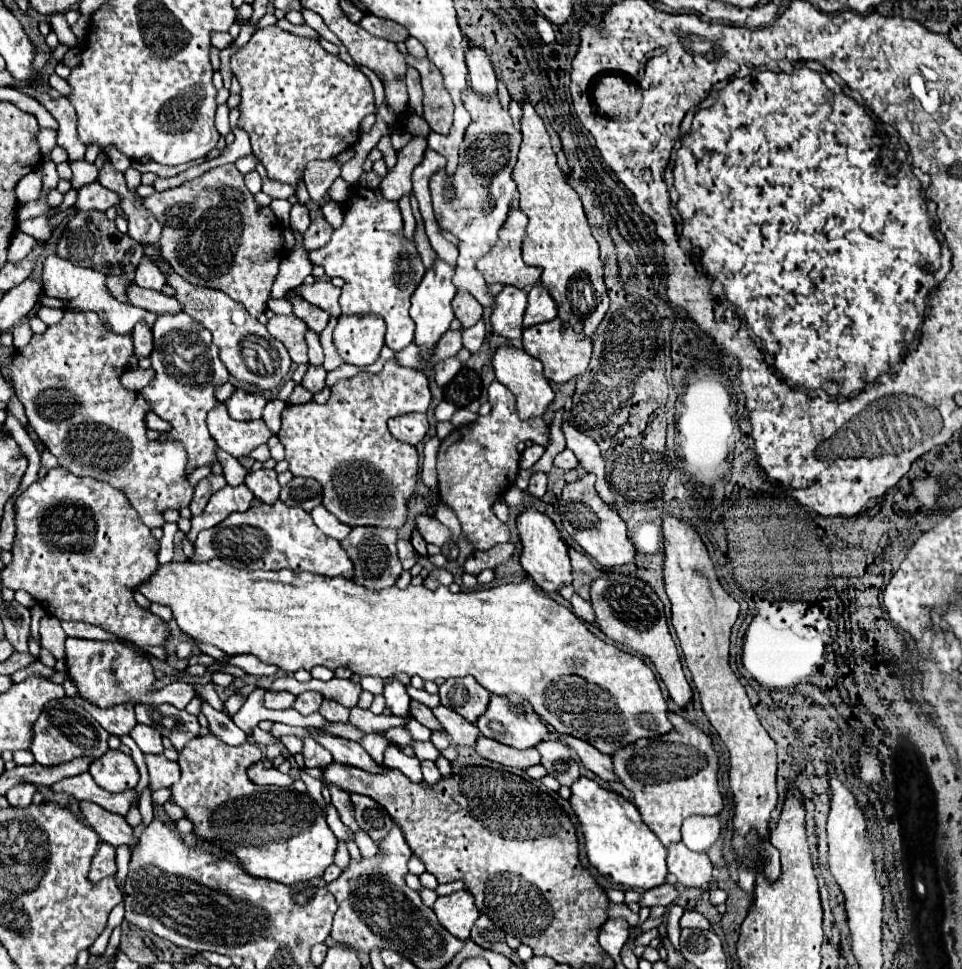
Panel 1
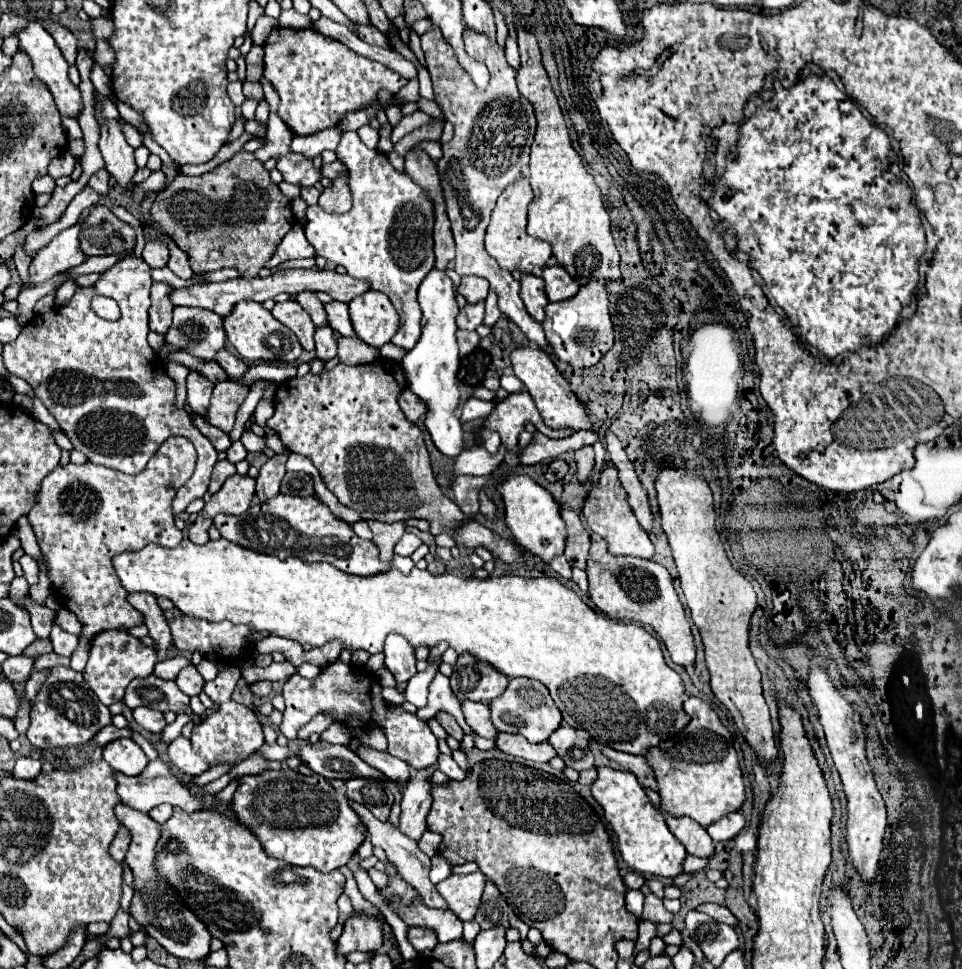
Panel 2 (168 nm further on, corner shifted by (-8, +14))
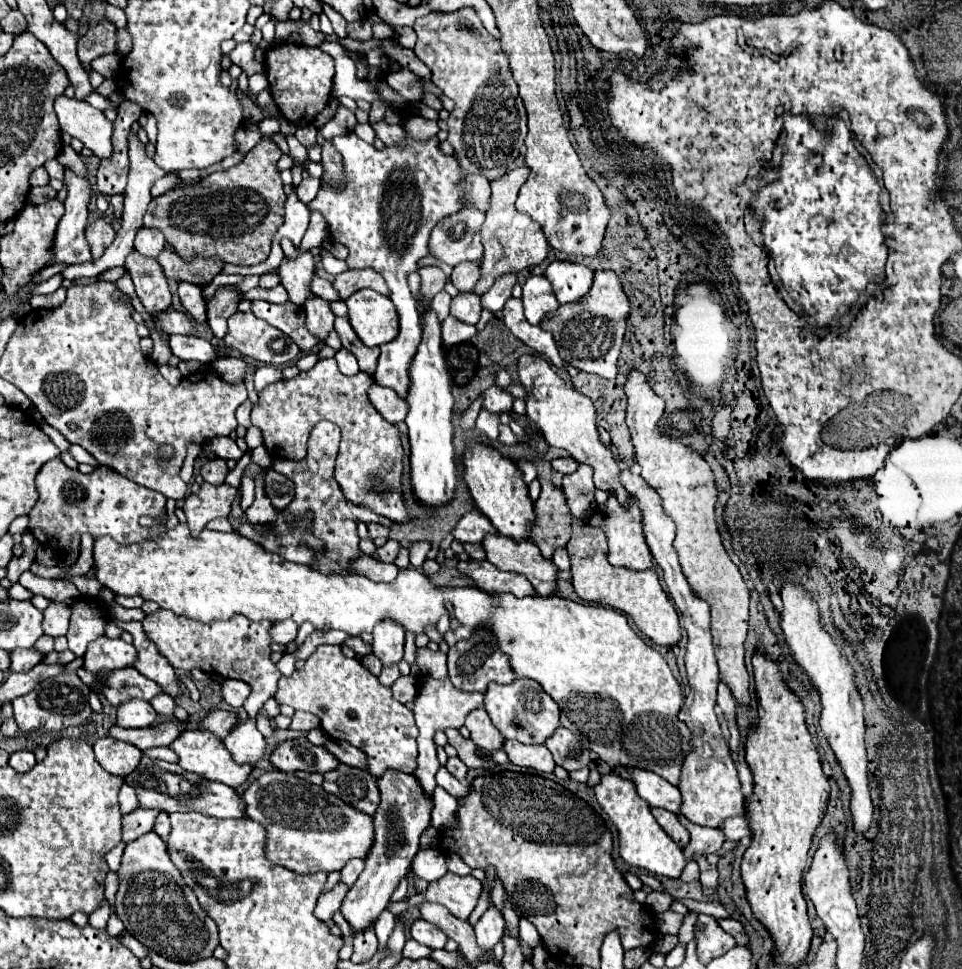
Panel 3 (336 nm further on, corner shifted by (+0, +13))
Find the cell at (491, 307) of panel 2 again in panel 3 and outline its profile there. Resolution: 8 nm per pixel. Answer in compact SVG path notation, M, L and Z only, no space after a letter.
M511 273L509 277L497 277L497 281L481 295L481 307L491 313L501 311L505 301L511 297L511 289L513 289L515 281L517 281L515 273Z

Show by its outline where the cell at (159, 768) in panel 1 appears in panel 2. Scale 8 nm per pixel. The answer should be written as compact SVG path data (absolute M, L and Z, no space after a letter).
M179 736L171 742L169 746L169 762L179 768L181 772L189 774L189 776L199 776L203 774L205 770L211 768L211 764L197 756L193 750L191 750L191 740L185 738L185 736Z

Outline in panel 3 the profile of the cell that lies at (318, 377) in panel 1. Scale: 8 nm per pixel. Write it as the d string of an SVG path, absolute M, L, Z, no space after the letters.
M311 297L307 303L305 303L305 313L307 313L307 319L305 319L305 327L309 329L311 335L315 335L321 343L327 339L329 331L333 331L333 311L329 309L329 303L325 299L319 299L319 297Z

